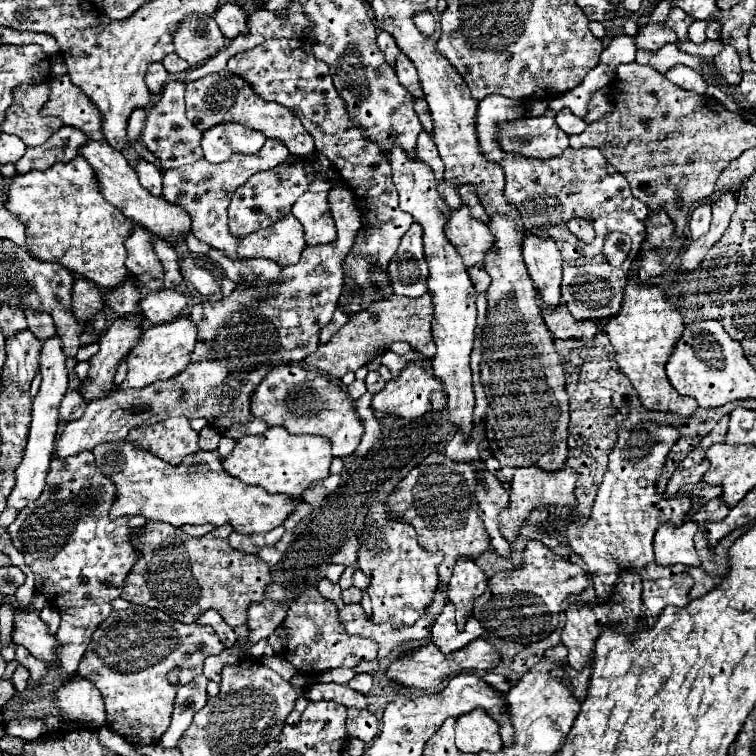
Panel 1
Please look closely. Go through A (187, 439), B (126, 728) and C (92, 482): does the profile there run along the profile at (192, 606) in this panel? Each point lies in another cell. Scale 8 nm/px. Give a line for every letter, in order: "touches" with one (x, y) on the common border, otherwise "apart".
A: apart
B: touches (163, 612)
C: touches (137, 557)

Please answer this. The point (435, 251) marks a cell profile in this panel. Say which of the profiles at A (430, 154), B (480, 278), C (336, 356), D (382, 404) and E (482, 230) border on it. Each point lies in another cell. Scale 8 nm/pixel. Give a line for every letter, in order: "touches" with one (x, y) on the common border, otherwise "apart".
A: touches (429, 168)
B: touches (472, 282)
C: touches (430, 325)
D: touches (436, 378)
E: touches (452, 244)

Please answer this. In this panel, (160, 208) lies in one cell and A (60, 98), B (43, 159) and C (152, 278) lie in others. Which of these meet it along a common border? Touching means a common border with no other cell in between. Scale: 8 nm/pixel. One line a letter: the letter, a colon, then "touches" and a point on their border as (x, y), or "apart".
A: touches (96, 139)
B: touches (82, 145)
C: touches (147, 228)

